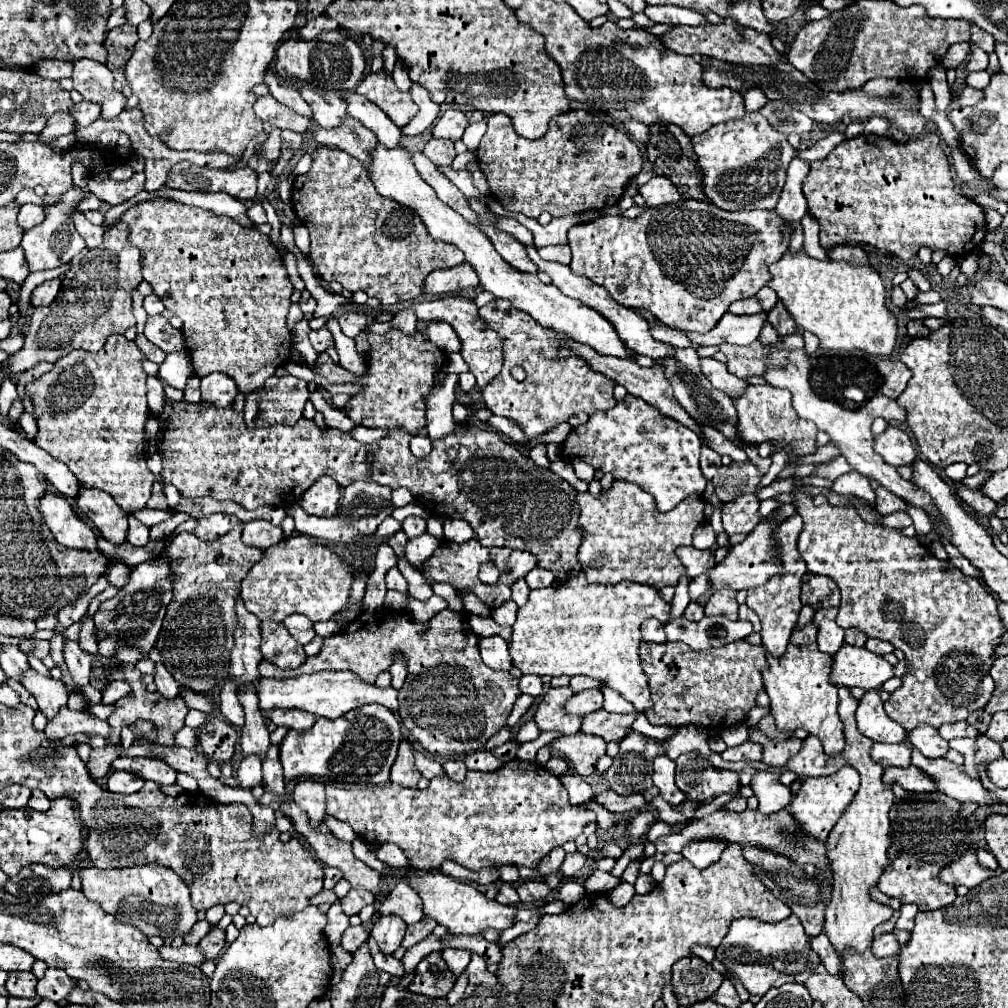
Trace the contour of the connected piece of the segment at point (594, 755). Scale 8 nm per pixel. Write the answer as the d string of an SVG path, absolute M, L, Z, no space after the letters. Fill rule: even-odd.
M585 733L559 737L551 743L551 747L557 751L557 755L569 761L573 771L579 775L591 775L597 759L605 753L605 741Z

